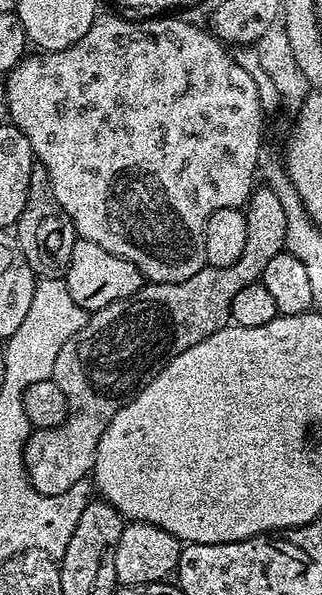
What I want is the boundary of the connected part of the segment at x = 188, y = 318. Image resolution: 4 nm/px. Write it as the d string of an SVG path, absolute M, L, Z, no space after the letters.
M257 186L246 204L246 214L246 249L242 249L242 257L238 257L234 265L205 265L201 271L194 273L194 277L177 283L145 282L130 297L114 301L101 311L91 312L86 325L82 325L82 329L78 329L78 333L74 333L74 337L70 337L70 341L58 349L51 378L58 389L66 393L68 415L62 425L41 427L28 436L24 446L24 464L28 470L28 480L35 491L43 495L61 495L66 493L66 489L85 482L92 470L98 441L102 433L106 433L106 425L110 425L114 413L118 413L118 409L148 384L171 359L178 357L178 353L190 349L190 345L198 345L198 341L206 341L206 337L225 327L230 319L230 301L234 293L241 291L245 285L257 282L267 263L284 250L286 213L273 188Z

